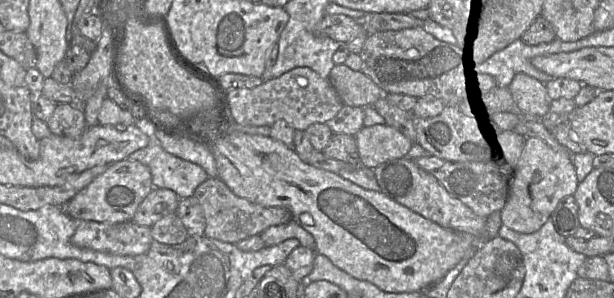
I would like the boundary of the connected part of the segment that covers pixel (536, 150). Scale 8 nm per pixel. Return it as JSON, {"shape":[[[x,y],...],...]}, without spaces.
{"shape":[[[527,138],[521,159],[507,183],[505,202],[500,211],[502,225],[519,233],[530,234],[536,232],[549,219],[551,213],[563,198],[574,195],[578,184],[570,153],[559,153],[539,138]]]}

